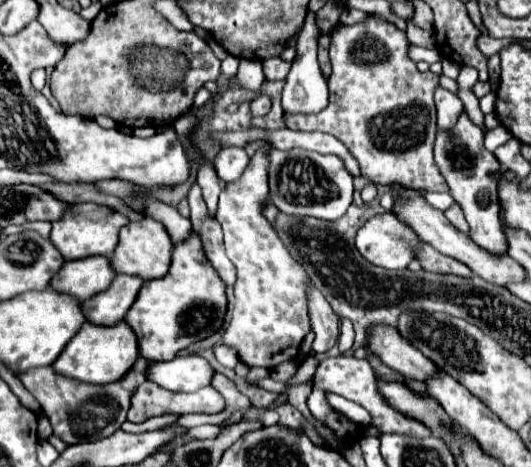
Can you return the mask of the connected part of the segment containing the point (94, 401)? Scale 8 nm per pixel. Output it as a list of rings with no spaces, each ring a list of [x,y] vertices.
[[[138,359],[136,365],[122,377],[120,381],[108,385],[90,385],[84,381],[76,381],[72,377],[64,377],[54,371],[54,367],[36,367],[20,373],[20,381],[24,387],[38,399],[42,411],[48,415],[54,435],[58,435],[64,443],[82,443],[82,441],[96,441],[102,437],[110,437],[120,425],[126,421],[126,413],[130,407],[130,393],[142,381],[146,381],[146,359]]]

